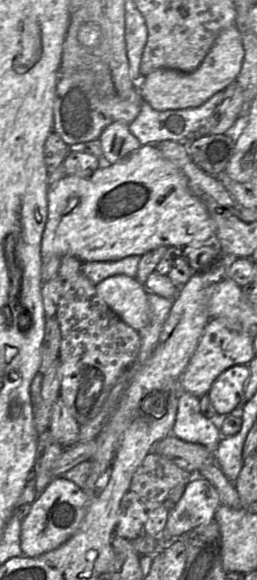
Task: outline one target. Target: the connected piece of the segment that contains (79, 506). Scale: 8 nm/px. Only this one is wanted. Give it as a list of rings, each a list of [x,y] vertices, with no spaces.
[[[62,477],[52,479],[21,521],[20,546],[23,555],[34,558],[65,543],[78,530],[86,505],[87,496],[75,483]]]

